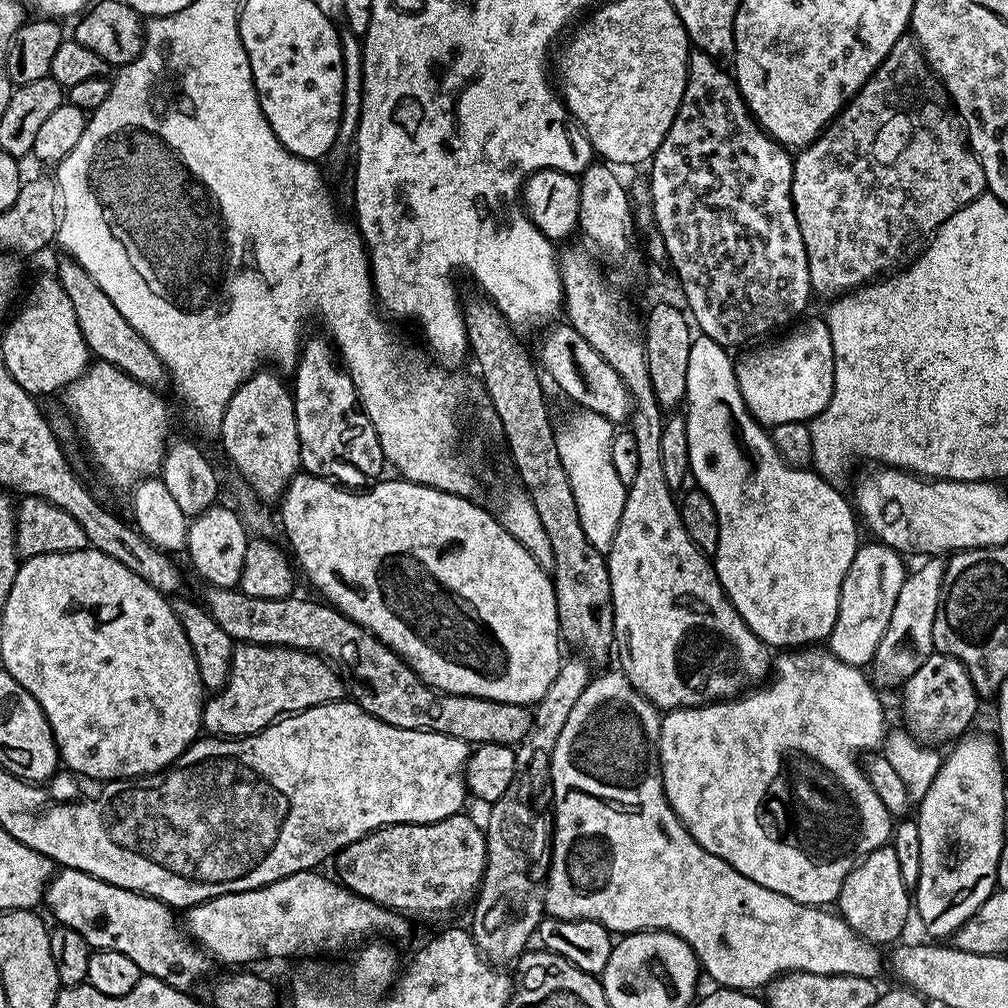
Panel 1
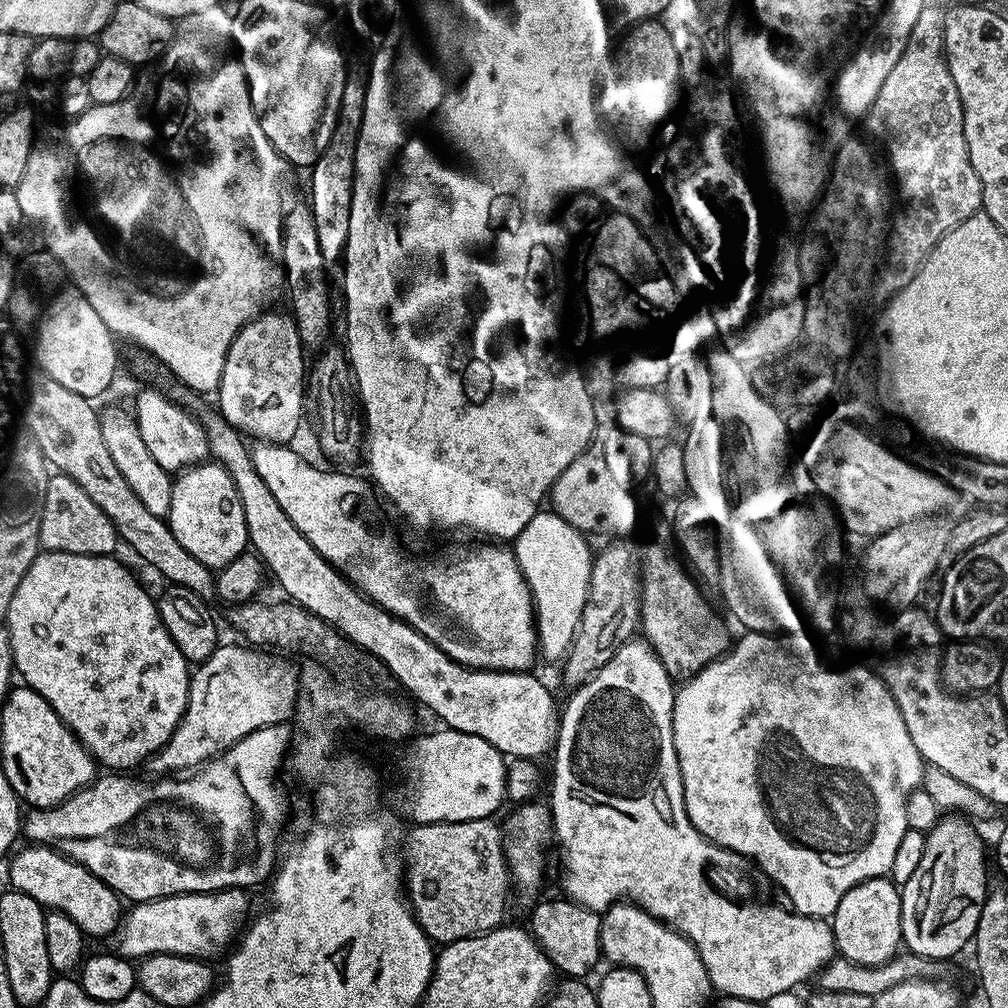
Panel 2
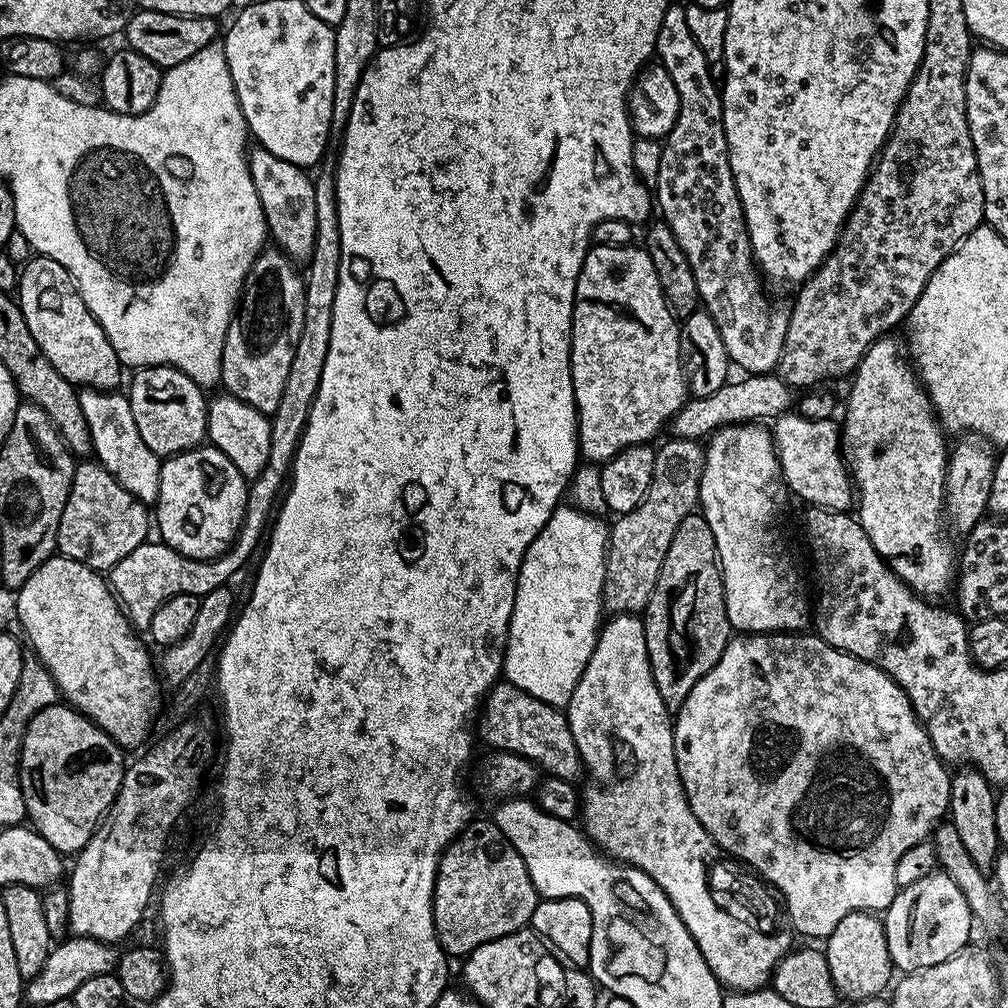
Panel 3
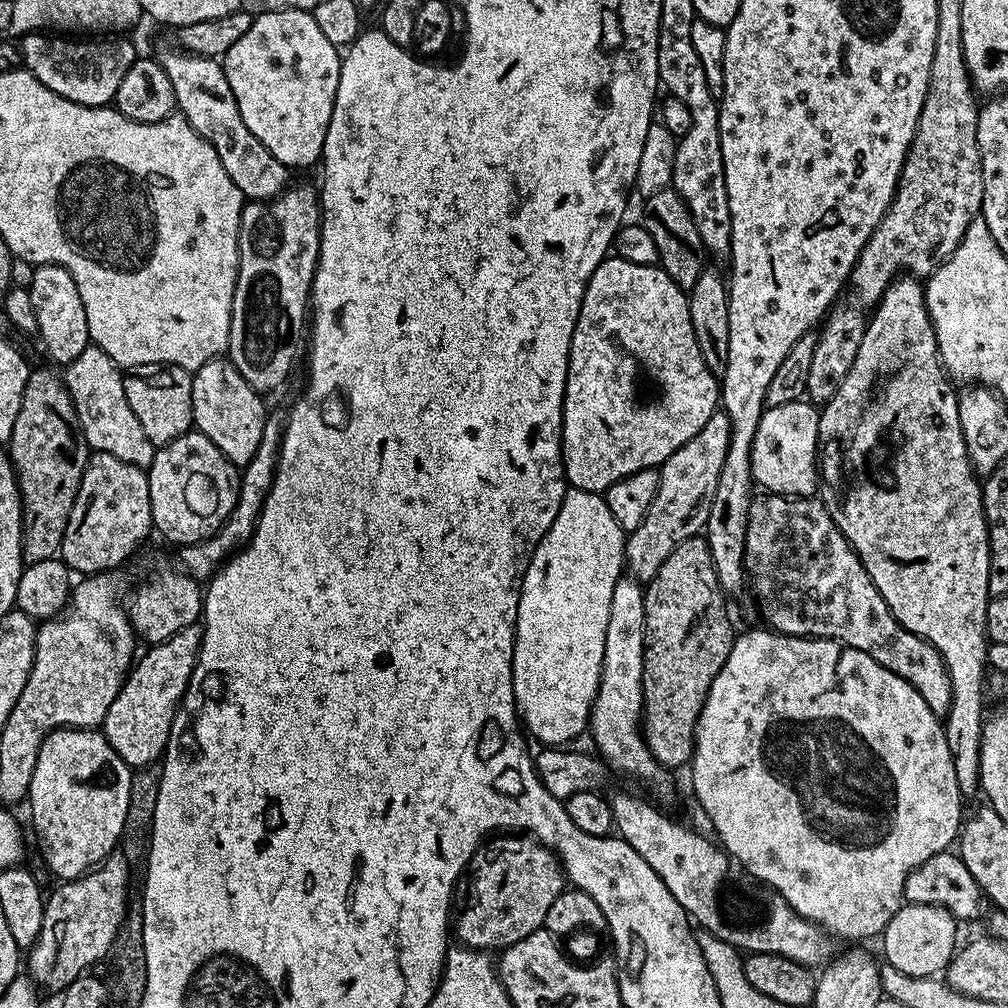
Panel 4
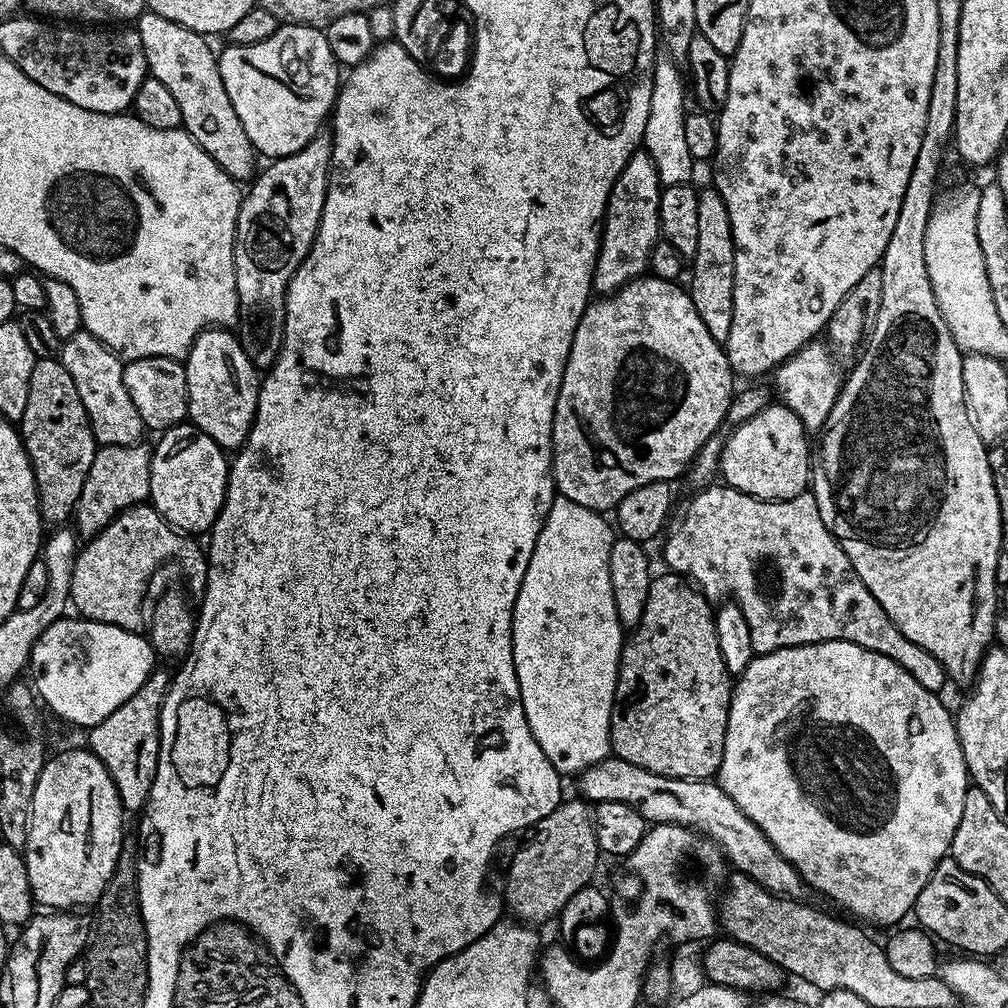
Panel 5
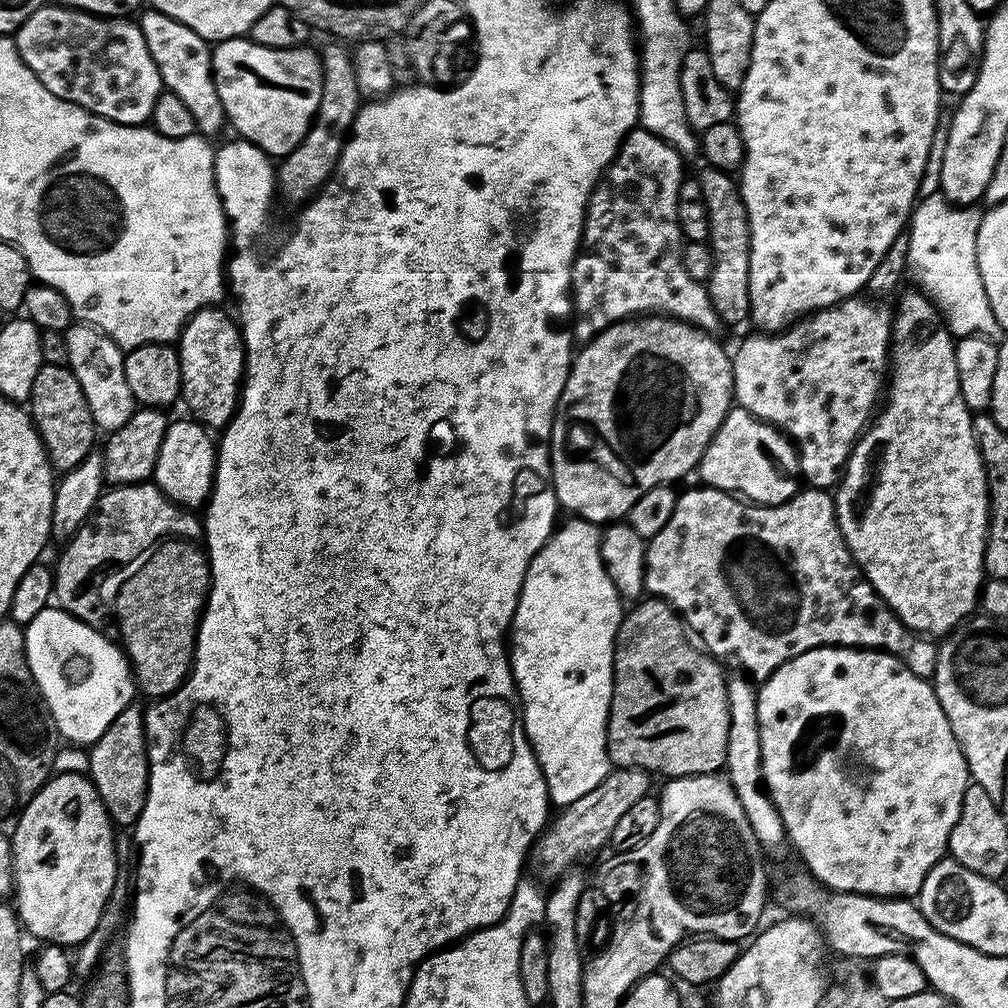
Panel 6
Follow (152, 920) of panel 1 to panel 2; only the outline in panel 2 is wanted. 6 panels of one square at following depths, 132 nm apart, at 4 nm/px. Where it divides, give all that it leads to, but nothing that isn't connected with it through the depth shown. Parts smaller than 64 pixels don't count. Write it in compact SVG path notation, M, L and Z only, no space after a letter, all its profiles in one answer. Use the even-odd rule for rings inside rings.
M27 846L11 857L8 880L15 891L30 894L45 908L53 912L64 912L84 931L85 937L108 936L119 929L122 923L121 897L106 882L86 870L77 860L69 860L55 848Z

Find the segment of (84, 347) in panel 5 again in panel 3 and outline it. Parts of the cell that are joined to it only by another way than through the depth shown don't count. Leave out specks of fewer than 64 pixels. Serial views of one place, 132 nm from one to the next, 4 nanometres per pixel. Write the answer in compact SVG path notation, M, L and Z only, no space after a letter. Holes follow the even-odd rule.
M87 387L79 395L82 415L86 418L90 428L92 451L95 459L106 471L114 474L116 481L126 490L130 490L130 494L134 494L134 498L138 498L145 506L155 505L158 498L158 490L160 489L160 466L162 460L161 457L154 454L154 450L150 450L150 446L146 446L146 442L142 442L142 434L138 434L138 426L134 422L134 410L130 410L130 402L127 395L121 394L116 390L100 391Z

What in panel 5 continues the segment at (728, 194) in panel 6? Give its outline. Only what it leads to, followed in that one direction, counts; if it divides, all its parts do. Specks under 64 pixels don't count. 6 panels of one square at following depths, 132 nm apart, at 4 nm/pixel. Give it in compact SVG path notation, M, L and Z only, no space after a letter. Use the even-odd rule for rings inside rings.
M714 186L698 191L698 250L690 258L690 276L691 272L694 310L710 330L710 338L723 345L734 323L734 234L726 202L722 202L722 194Z

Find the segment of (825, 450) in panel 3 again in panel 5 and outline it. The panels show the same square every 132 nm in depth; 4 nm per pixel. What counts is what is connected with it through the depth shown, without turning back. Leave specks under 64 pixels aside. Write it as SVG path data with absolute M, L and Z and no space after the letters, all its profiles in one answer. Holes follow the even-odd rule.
M779 402L769 403L766 410L762 410L754 418L750 418L750 422L745 424L737 424L731 429L732 437L729 435L724 441L724 455L720 457L720 472L722 473L723 483L729 488L737 488L740 492L745 492L751 496L756 496L760 500L789 500L797 496L799 492L805 491L810 484L810 448L808 452L809 433L802 426L802 422L798 418L798 414L791 412L789 408L785 408Z

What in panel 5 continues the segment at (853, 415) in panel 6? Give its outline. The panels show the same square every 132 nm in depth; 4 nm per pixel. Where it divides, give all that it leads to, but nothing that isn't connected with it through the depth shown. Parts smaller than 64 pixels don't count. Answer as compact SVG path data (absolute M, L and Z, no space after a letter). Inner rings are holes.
M824 342L805 344L798 349L796 355L791 356L775 369L779 403L794 414L798 414L802 426L809 433L819 433L830 418L830 410L834 410L834 402L842 387L840 371L842 371L841 365L834 359L831 348Z

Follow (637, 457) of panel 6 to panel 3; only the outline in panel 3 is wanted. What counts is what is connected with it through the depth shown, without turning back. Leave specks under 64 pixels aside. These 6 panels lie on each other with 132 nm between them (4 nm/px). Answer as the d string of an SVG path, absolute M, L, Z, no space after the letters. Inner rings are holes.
M593 243L582 262L582 270L576 283L576 305L572 311L572 385L576 399L576 443L581 457L584 456L589 465L600 466L604 461L614 458L622 450L630 446L647 444L655 441L660 431L665 431L666 425L675 416L678 409L684 405L689 395L688 382L684 378L684 361L680 359L680 324L672 317L668 309L668 300L664 297L664 288L660 285L661 273L650 262L648 249L643 246L610 246L609 244Z

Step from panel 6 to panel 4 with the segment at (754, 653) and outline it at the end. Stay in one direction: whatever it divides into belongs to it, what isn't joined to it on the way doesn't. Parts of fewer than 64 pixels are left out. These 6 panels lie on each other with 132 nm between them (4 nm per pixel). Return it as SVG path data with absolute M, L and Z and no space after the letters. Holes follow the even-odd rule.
M779 494L757 495L748 515L744 566L750 581L750 592L752 588L760 603L760 612L764 615L763 623L771 631L780 632L783 636L831 638L849 648L862 650L870 654L874 662L886 666L886 670L910 682L910 686L914 686L914 690L926 698L926 706L930 706L936 716L947 717L948 706L952 703L952 687L944 659L938 650L934 650L934 646L930 646L930 642L906 630L896 621L890 606L886 606L882 594L878 594L878 586L874 586L870 574L866 574L866 566L862 566L858 554L849 546L848 539L838 530L838 526L834 526L820 499L812 496L793 498Z

